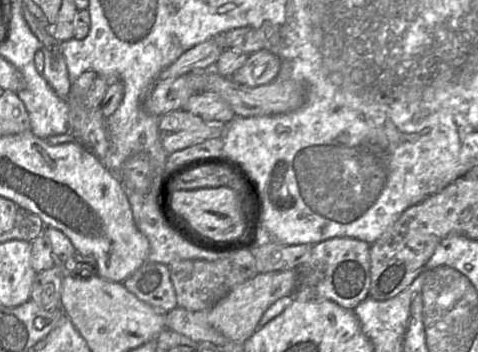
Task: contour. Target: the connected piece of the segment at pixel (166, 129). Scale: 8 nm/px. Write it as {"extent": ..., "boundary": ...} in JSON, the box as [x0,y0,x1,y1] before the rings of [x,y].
{"extent":[158,109,227,154],"boundary":[[[177,109],[159,118],[158,127],[163,149],[167,154],[223,137],[227,123],[207,122],[186,110]]]}

